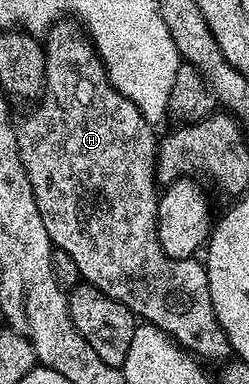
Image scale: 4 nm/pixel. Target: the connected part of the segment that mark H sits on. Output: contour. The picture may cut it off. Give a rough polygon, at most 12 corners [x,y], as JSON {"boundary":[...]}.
{"boundary":[[76,20],[17,142],[84,284],[202,362],[204,264],[159,243],[159,137]]}

